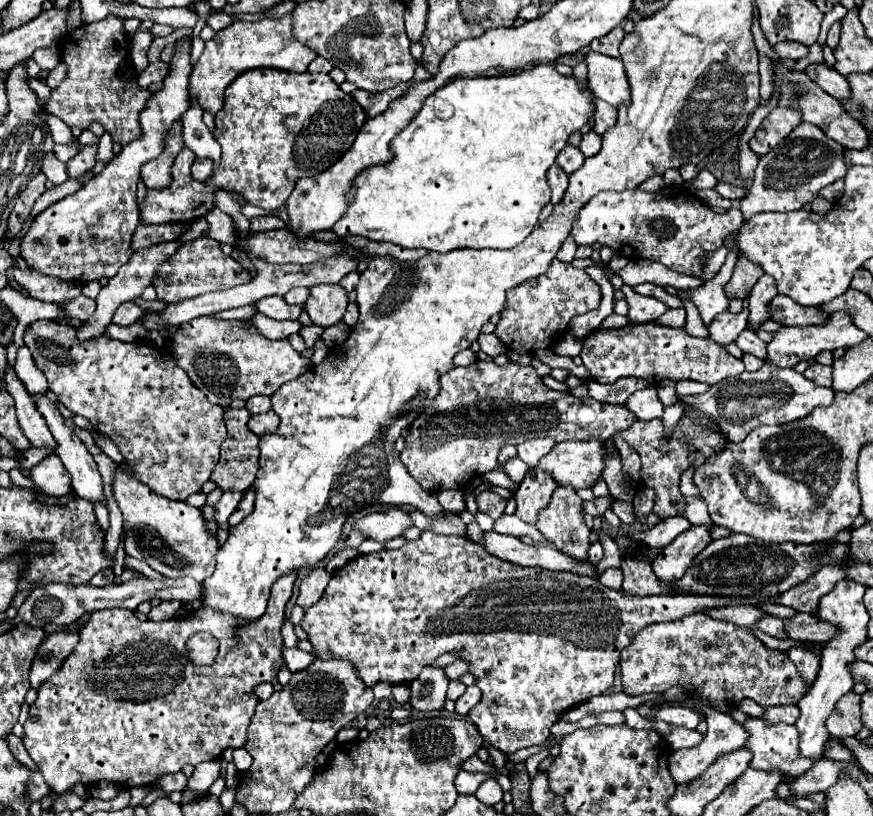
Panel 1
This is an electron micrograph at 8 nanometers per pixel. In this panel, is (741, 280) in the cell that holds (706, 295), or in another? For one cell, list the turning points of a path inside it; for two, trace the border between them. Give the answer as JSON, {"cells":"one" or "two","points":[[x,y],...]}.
{"cells":"two","points":[[729,300],[726,297],[724,287],[732,278],[734,267],[736,261],[738,261],[739,255]]}

